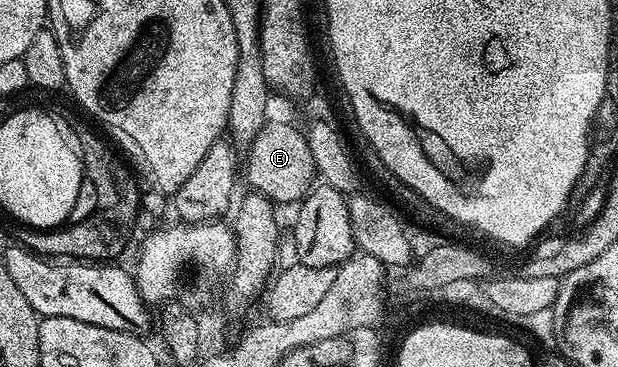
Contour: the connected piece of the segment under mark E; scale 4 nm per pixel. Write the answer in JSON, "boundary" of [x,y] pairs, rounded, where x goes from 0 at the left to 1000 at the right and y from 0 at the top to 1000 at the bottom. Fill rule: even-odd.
{"boundary":[[[432,335],[414,365],[396,425],[398,490],[411,510],[406,515],[419,534],[432,534],[445,559],[482,556],[510,499],[505,411],[487,346],[482,351],[469,338]]]}

